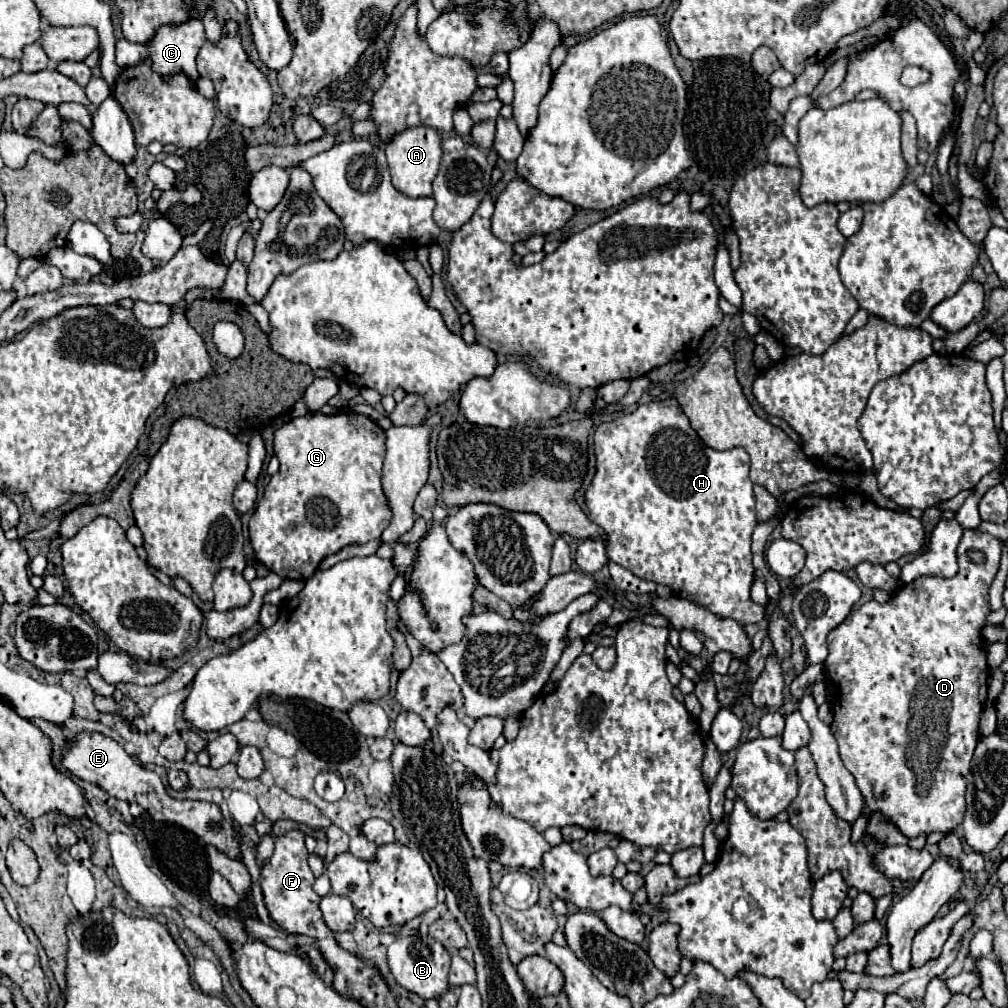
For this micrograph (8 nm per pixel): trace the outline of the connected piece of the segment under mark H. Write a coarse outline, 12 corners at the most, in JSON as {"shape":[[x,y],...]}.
{"shape":[[676,398],[594,434],[608,558],[756,624],[750,456]]}

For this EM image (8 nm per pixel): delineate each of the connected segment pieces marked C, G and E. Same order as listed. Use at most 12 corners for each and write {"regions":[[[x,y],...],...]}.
{"regions":[[[200,20],[160,26],[144,42],[116,42],[116,64],[150,60],[162,76],[198,80]],[[308,412],[250,516],[256,560],[308,580],[392,520],[384,430]],[[98,732],[62,764],[110,796],[138,802],[240,860],[218,804],[172,798],[160,776]]]}

